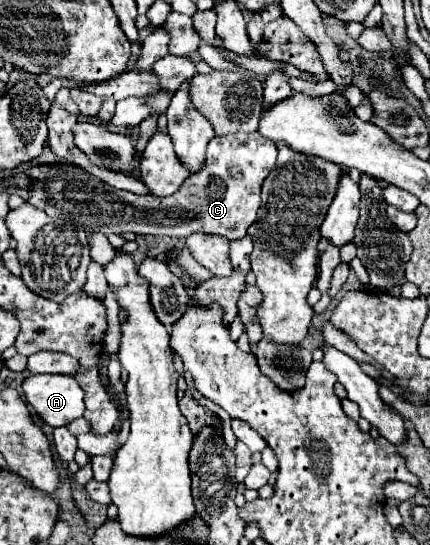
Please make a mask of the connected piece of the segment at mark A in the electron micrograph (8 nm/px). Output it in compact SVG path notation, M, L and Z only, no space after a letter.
M34 374L22 382L22 394L38 418L52 426L68 426L84 414L84 394L72 376Z

